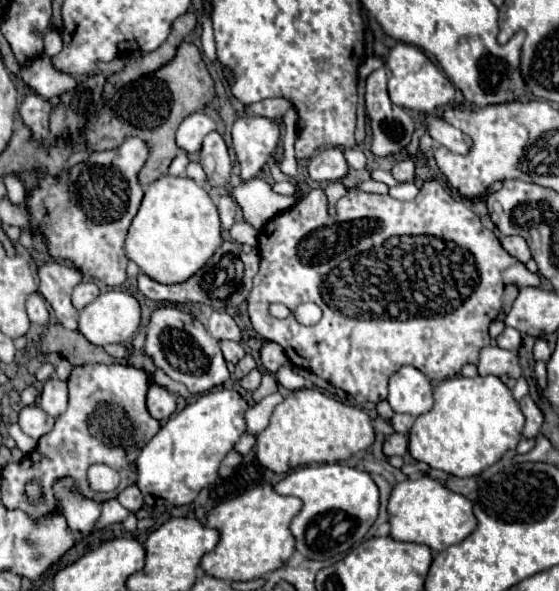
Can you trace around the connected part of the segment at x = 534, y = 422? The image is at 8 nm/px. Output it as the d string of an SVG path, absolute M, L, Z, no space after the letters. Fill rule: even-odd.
M531 395L523 397L523 399L519 401L519 405L521 405L521 411L523 411L523 415L525 415L523 435L525 435L525 437L535 437L535 435L539 433L541 425L543 425L543 413L541 413L541 409L535 405L535 401L531 399Z

